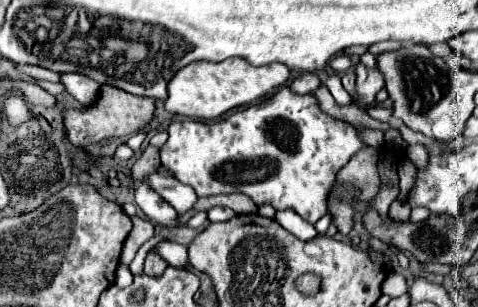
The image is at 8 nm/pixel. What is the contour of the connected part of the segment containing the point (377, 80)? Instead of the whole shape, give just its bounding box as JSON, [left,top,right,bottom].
[353,62,385,106]

